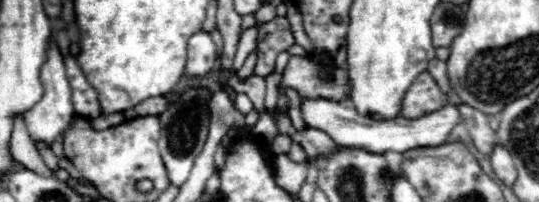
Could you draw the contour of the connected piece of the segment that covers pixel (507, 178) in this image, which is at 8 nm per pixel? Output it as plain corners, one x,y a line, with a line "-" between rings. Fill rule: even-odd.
497,144
491,152
491,166
497,174
497,178
505,184
505,186
513,186
513,182
517,180
517,170
515,164
511,160
511,156
507,154
507,148

